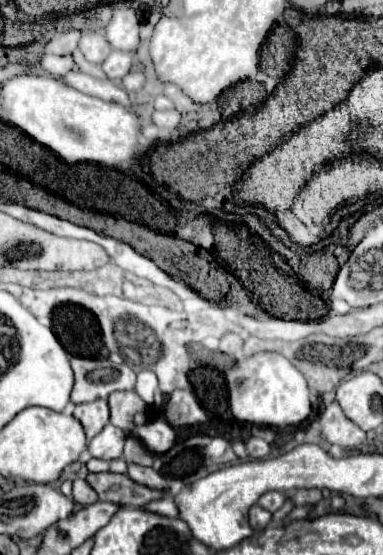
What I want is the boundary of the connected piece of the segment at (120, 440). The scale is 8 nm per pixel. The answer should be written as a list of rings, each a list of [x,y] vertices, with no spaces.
[[[107,424],[91,442],[89,442],[89,452],[93,458],[103,458],[103,460],[113,460],[123,456],[123,446],[125,446],[125,432],[113,424]]]

